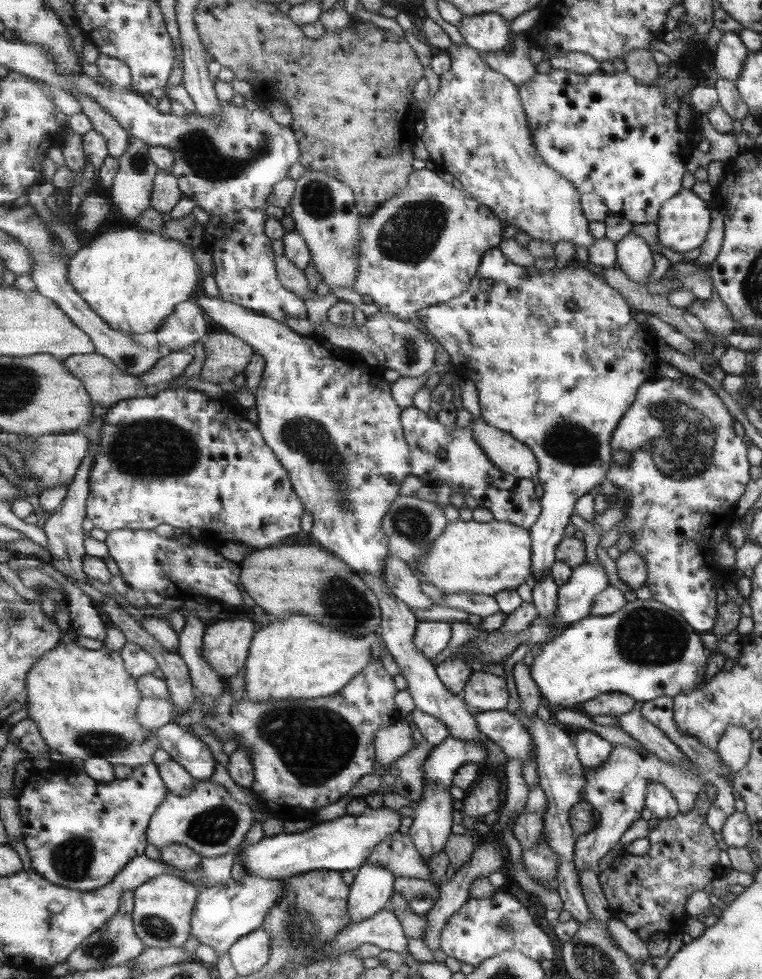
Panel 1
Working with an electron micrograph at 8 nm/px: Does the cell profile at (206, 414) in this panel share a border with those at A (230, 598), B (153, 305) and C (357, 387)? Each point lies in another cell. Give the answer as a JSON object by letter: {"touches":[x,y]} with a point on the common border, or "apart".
{"A":{"touches":[130,529]},"B":"apart","C":{"touches":[282,466]}}

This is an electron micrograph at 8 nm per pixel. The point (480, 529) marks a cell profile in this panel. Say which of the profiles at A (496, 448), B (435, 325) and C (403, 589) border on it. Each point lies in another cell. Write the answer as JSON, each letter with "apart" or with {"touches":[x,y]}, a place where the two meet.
{"A":"apart","B":{"touches":[529,555]},"C":{"touches":[416,576]}}

